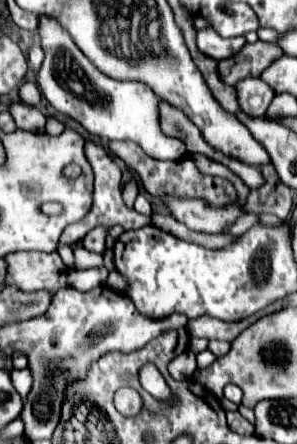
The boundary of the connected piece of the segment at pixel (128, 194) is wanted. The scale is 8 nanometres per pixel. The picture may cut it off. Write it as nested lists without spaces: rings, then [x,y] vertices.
[[[132,178],[130,182],[124,184],[124,202],[126,202],[126,206],[132,206],[134,200],[136,200],[136,196],[138,196],[138,184]]]

